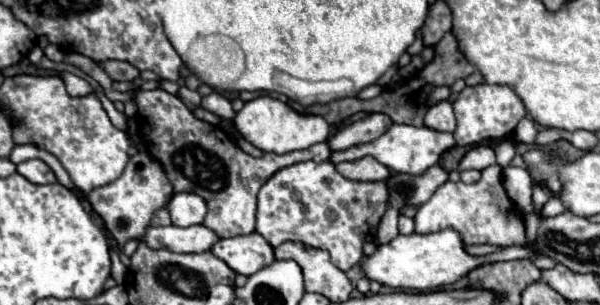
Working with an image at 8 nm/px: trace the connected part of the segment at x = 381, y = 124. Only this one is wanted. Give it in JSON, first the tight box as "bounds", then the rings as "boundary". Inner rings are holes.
{"bounds":[329,114,393,152],"boundary":[[[369,114],[363,120],[357,120],[355,124],[339,130],[329,142],[331,152],[333,150],[345,150],[357,144],[367,144],[377,140],[381,134],[385,134],[389,130],[389,126],[393,124],[393,120],[385,114]]]}

